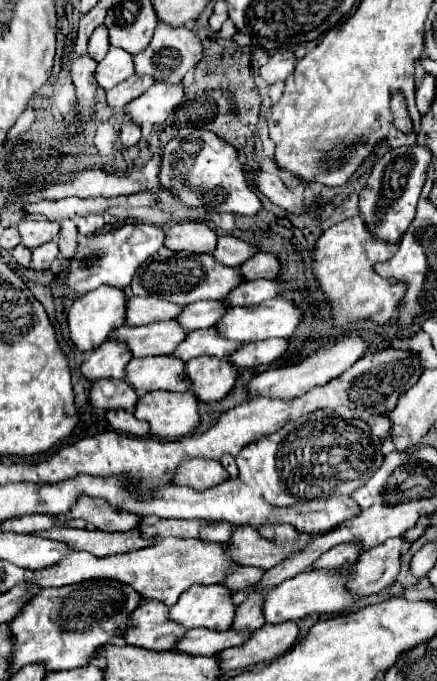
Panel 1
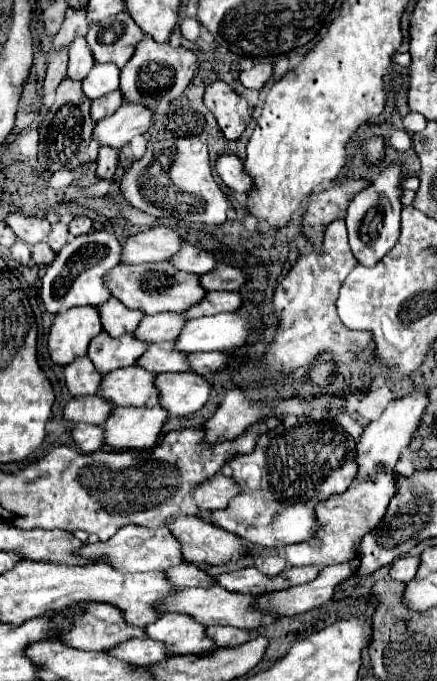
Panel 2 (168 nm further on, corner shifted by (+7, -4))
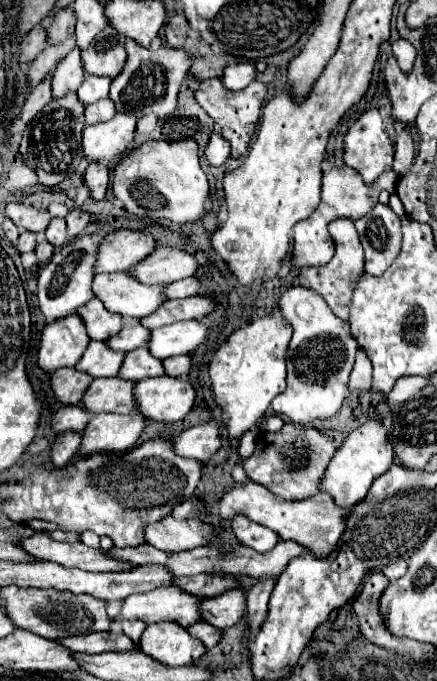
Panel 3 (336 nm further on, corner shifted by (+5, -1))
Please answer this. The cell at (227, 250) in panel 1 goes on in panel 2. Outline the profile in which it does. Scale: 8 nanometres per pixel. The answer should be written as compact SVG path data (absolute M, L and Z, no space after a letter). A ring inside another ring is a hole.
M186 243L174 257L172 257L172 263L182 269L182 271L188 271L188 273L198 273L198 275L204 275L204 273L210 273L214 271L216 267L216 257L214 253L202 249L202 247L194 247L190 243Z

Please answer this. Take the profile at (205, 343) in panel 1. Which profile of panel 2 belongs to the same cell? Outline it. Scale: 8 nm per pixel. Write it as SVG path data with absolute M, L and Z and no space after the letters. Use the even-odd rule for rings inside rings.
M154 343L140 359L138 365L146 371L164 373L164 371L188 371L188 355L182 355L180 351L174 351L172 343Z

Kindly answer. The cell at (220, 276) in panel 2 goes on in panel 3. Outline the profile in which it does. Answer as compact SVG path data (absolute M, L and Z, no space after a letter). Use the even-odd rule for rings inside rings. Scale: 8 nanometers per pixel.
M190 276L190 278L184 278L180 282L174 282L172 286L166 286L164 296L168 300L170 298L188 298L188 296L196 296L200 288L202 288L202 284L194 276Z

